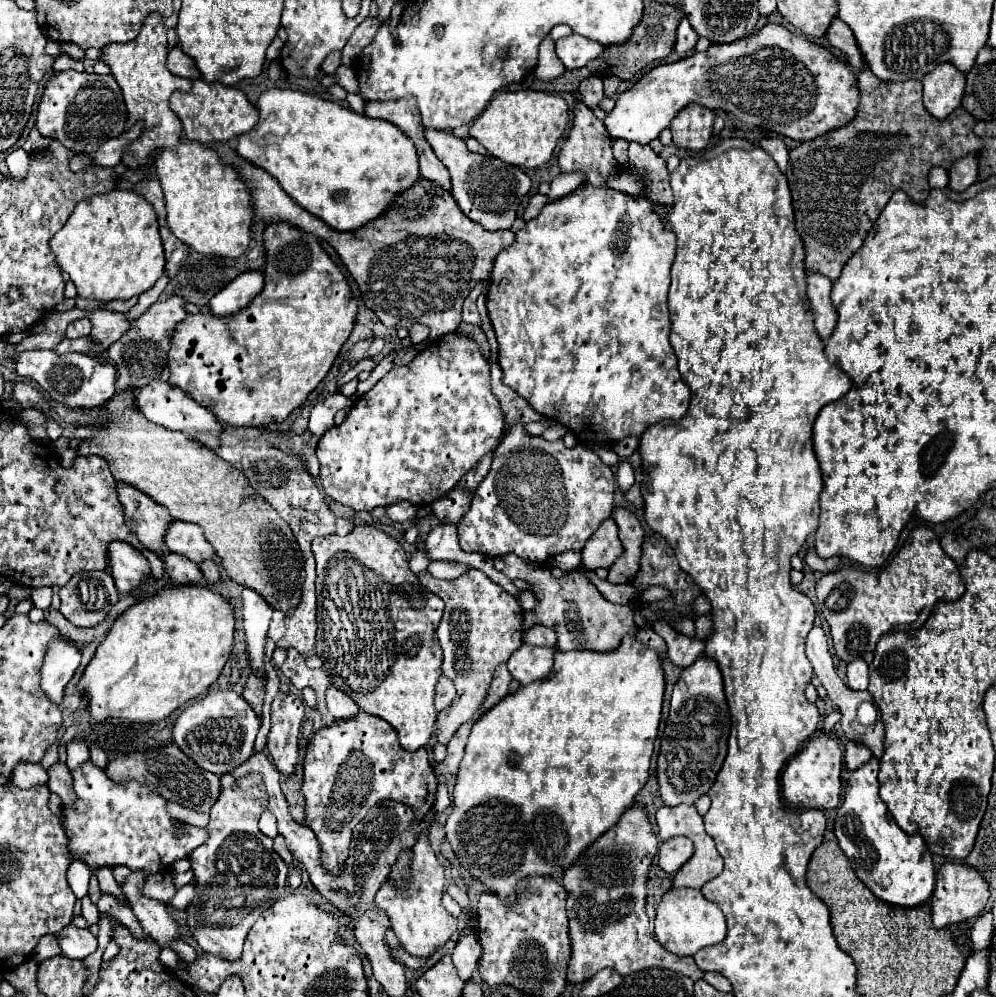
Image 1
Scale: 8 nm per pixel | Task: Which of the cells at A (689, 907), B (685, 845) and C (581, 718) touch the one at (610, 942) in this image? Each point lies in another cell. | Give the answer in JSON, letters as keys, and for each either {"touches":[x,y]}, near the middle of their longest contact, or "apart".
{"A":{"touches":[665,948]},"B":{"touches":[657,850]},"C":{"touches":[596,837]}}

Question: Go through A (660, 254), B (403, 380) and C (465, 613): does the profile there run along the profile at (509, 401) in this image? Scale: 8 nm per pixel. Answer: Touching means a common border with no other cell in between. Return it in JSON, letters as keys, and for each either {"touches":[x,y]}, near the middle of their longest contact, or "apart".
{"A":{"touches":[518,393]},"B":{"touches":[496,396]},"C":"apart"}

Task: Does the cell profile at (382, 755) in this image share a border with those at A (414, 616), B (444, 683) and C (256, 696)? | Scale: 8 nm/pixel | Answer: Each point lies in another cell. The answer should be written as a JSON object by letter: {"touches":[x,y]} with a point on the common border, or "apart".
{"A":{"touches":[394,730]},"B":"apart","C":"apart"}

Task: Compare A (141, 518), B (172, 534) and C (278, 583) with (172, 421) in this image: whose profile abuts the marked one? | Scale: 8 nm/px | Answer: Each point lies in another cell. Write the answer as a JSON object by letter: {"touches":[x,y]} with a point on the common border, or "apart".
{"A":"apart","B":"apart","C":{"touches":[155,422]}}

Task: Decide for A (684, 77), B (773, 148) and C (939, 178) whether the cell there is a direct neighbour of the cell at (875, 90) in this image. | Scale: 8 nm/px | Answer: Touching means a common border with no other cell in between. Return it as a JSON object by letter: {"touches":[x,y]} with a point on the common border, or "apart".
{"A":{"touches":[855,114]},"B":{"touches":[787,160]},"C":{"touches":[930,171]}}

